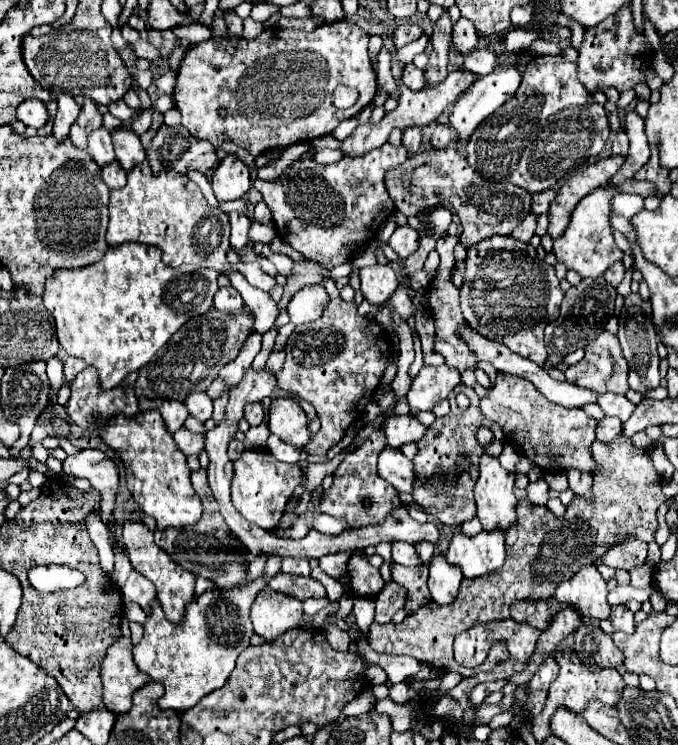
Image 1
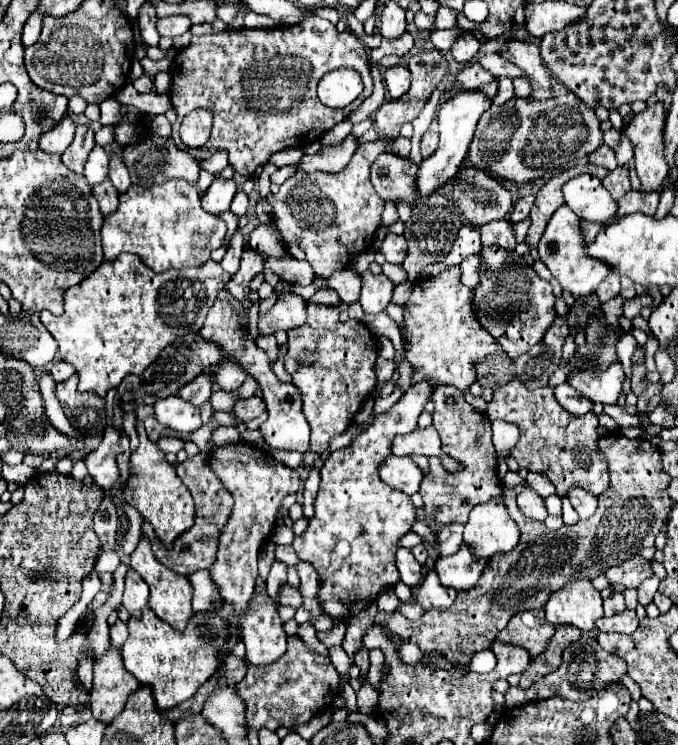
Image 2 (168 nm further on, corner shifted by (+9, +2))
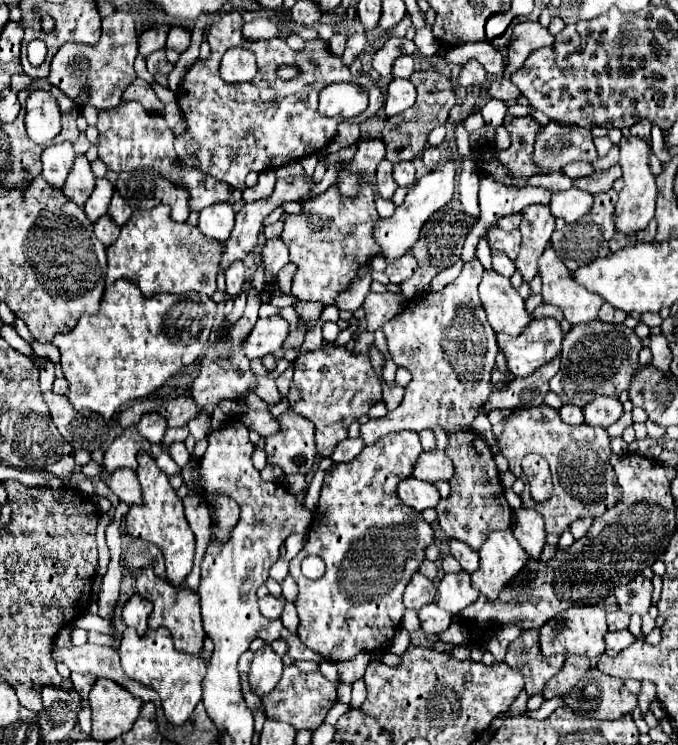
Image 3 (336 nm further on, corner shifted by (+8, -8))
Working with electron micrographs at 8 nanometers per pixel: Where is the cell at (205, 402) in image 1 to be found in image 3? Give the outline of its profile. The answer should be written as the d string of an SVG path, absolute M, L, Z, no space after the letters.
M145 412L141 416L141 420L137 422L137 430L141 432L141 436L151 442L151 444L159 444L165 430L167 430L167 424L161 416L157 416L157 412Z

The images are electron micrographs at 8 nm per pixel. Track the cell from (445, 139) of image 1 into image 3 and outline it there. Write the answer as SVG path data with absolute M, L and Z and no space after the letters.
M427 148L425 152L423 152L423 162L425 162L425 166L429 168L429 170L435 170L439 164L441 164L441 152L439 152L439 148Z

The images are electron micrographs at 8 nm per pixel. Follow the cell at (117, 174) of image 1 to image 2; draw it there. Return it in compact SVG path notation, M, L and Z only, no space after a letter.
M106 178L104 182L100 182L98 186L92 188L92 194L96 196L96 200L100 202L100 210L102 214L110 214L114 212L114 208L118 208L118 192L114 190L110 178Z

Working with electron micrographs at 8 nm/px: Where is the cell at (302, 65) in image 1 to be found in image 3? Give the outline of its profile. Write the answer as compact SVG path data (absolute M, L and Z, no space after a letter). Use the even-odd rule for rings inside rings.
M227 12L217 22L213 22L207 32L211 58L207 62L195 62L177 90L177 102L187 124L187 134L175 138L175 150L179 160L191 164L203 174L211 174L233 188L245 190L245 176L249 172L277 170L293 160L321 152L335 138L337 126L341 124L341 120L321 116L317 110L319 92L333 82L357 80L361 88L371 92L371 104L367 112L363 112L363 116L351 118L351 122L361 124L383 108L383 94L379 86L375 86L367 74L353 78L349 68L343 66L341 56L331 54L327 42L307 42L303 52L295 52L279 38L261 42L245 40L241 30L243 18L239 12ZM231 46L249 48L257 56L259 70L251 82L225 84L221 80L219 62L225 50ZM281 64L297 64L303 72L301 78L295 78L293 82L279 80L275 76L275 68ZM185 136L199 144L195 154L185 152Z

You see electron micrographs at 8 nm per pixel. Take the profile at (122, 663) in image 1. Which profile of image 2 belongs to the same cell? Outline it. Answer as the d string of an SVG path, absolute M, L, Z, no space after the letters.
M110 646L106 654L94 660L94 680L90 692L92 716L100 722L110 724L112 718L124 710L128 694L136 692L138 688L140 682L130 672L126 672L120 650L116 646Z

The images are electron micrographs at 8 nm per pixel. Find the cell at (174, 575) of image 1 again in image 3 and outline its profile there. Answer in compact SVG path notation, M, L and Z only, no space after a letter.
M143 568L143 572L137 574L137 592L141 596L145 596L147 600L151 600L153 606L155 606L151 616L149 616L149 628L165 626L171 632L171 636L175 640L175 648L179 652L203 656L205 630L203 630L201 614L199 614L199 596L191 588L187 588L187 586L175 588L167 580L155 576L153 568Z

